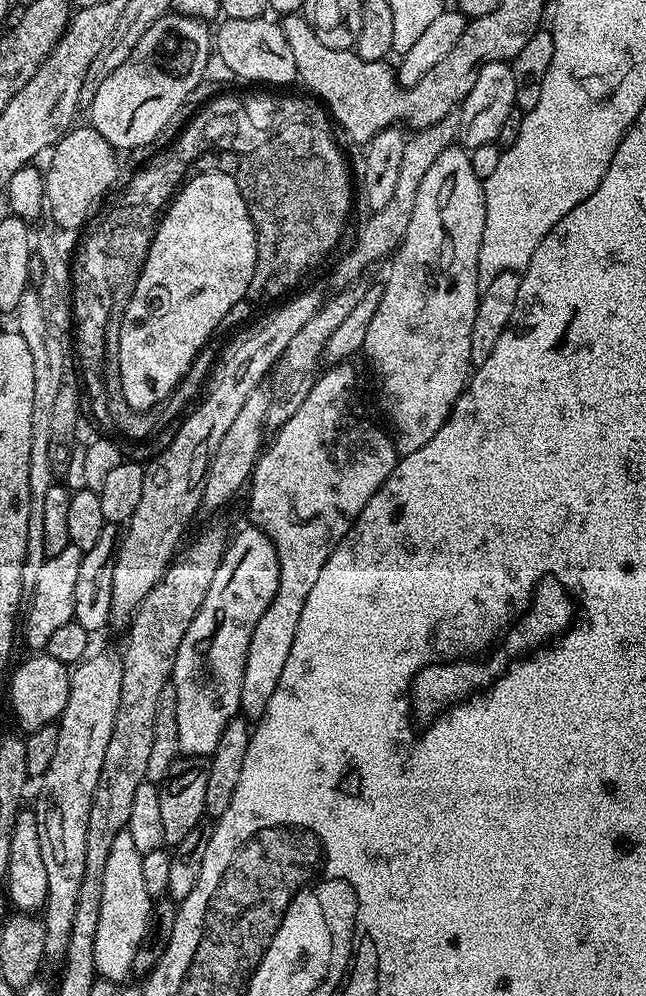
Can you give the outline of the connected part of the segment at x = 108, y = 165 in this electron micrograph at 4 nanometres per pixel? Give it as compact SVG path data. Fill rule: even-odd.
M72 126L56 141L48 158L48 168L43 169L47 215L61 230L83 229L94 209L105 199L103 196L111 190L112 183L122 173L117 149L112 148L110 142L106 142L106 138L102 138L96 128Z

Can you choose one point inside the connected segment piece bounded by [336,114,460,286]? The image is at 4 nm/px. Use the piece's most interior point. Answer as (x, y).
(381, 235)

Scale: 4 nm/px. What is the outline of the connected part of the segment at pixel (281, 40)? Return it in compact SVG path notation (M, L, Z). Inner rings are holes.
M264 16L258 18L234 18L224 20L220 29L214 32L214 51L223 57L236 78L241 80L257 80L260 84L288 84L297 79L294 66L294 54L290 50L290 42L286 42L286 34L279 23L268 20Z

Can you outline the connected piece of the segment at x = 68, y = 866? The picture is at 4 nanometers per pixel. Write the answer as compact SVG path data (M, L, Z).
M100 652L97 656L89 655L71 669L72 681L70 682L70 698L66 698L66 710L60 715L56 724L58 730L58 747L54 749L54 758L46 769L46 774L39 777L40 797L34 803L34 811L38 818L38 842L42 842L42 858L46 869L46 902L42 909L42 919L46 938L44 939L44 955L49 961L63 961L68 947L70 946L70 928L74 926L74 910L78 906L78 894L82 890L82 878L86 878L86 826L90 822L90 806L94 802L94 790L98 790L98 774L102 774L102 758L106 758L106 746L110 742L110 734L114 734L114 718L118 718L118 698L122 698L122 670L123 659L112 652Z

